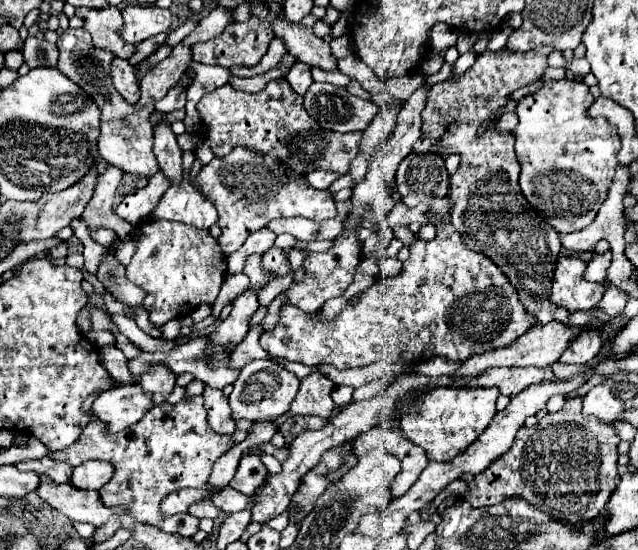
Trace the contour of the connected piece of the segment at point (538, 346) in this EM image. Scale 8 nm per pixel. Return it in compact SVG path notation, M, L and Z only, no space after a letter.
M548 322L548 324L538 324L534 328L530 328L524 336L518 336L508 348L498 348L494 352L484 352L484 354L476 354L476 356L470 356L462 362L462 366L456 370L454 380L460 380L462 376L480 376L484 374L488 368L496 368L496 366L548 366L548 364L554 364L558 362L560 354L566 350L566 346L570 344L570 340L580 332L580 328L566 328L564 324L560 322Z

